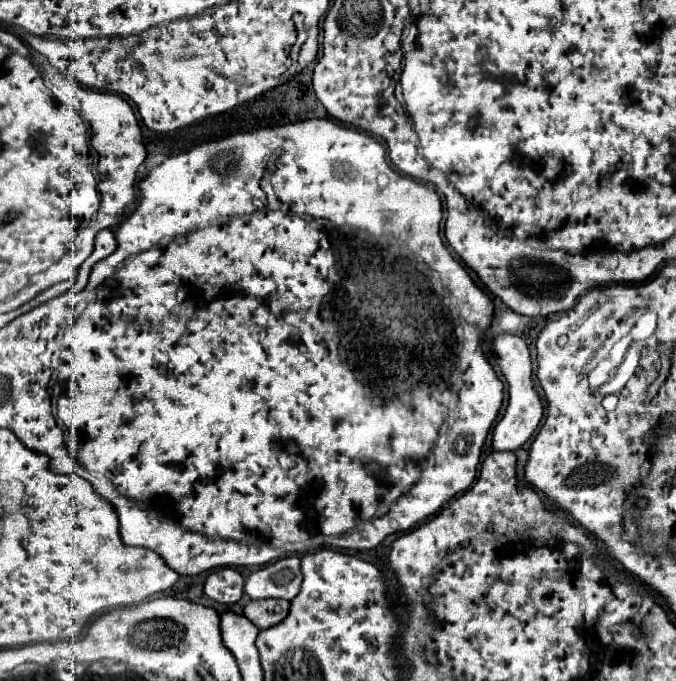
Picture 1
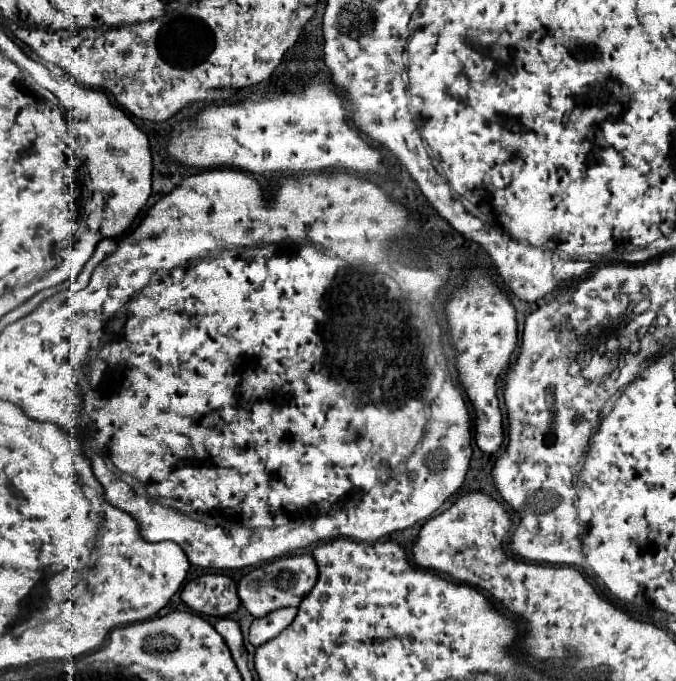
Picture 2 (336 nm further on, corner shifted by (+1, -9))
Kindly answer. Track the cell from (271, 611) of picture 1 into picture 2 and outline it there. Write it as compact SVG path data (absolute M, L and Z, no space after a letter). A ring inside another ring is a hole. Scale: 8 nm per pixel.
M290 607L290 609L278 609L278 611L272 611L272 613L264 615L264 617L254 619L252 627L250 627L250 637L248 637L250 643L254 647L258 647L258 645L270 641L272 637L280 635L294 621L296 611L298 609L294 609L294 607Z

